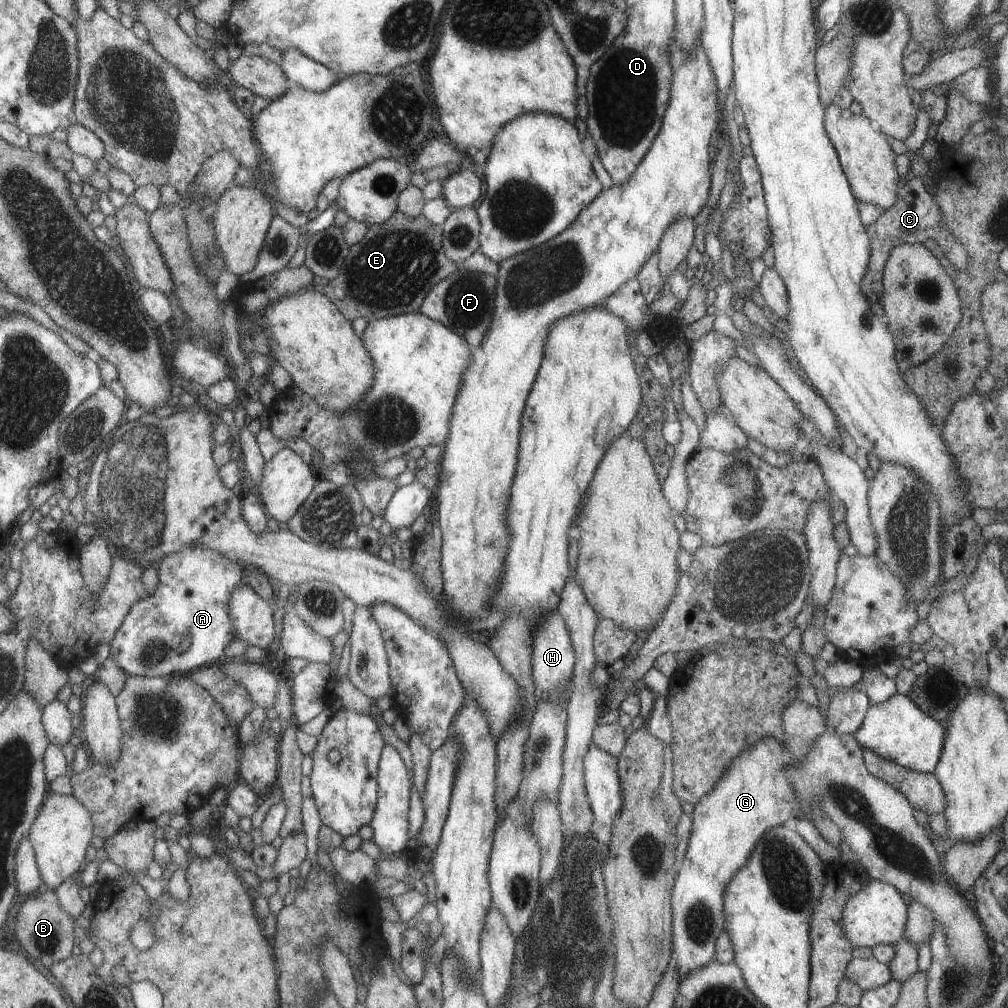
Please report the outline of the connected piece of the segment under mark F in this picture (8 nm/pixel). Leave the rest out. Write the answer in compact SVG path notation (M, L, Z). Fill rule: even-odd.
M481 272L453 273L429 289L418 312L458 334L470 348L477 348L491 322L494 291L494 276Z

